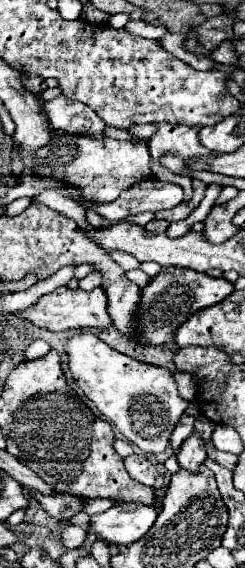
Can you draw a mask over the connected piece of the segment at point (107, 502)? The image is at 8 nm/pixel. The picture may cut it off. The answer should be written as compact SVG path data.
M86 499L84 511L86 511L86 515L96 515L96 513L108 511L114 505L118 505L118 503L112 501L112 499Z

